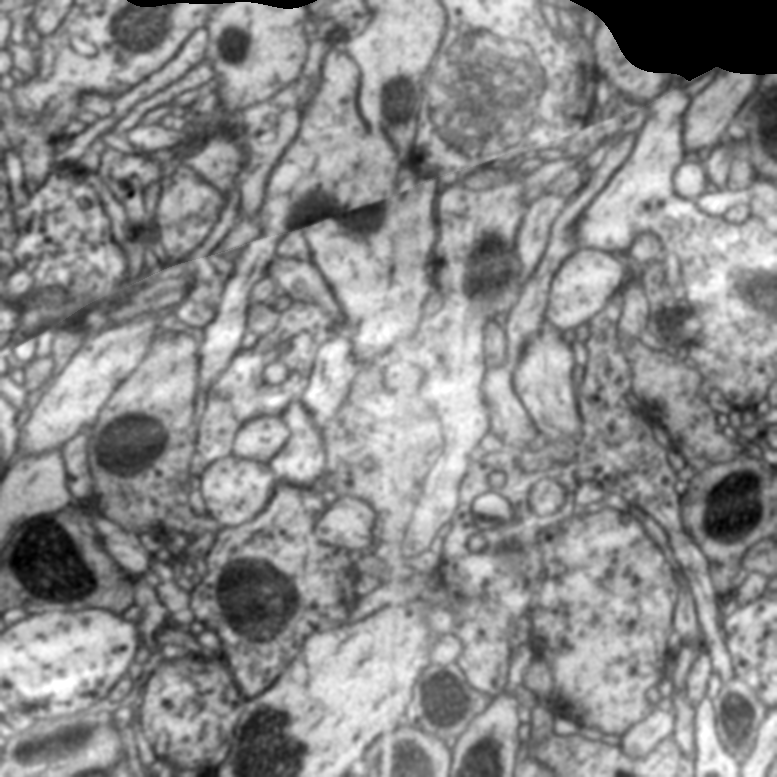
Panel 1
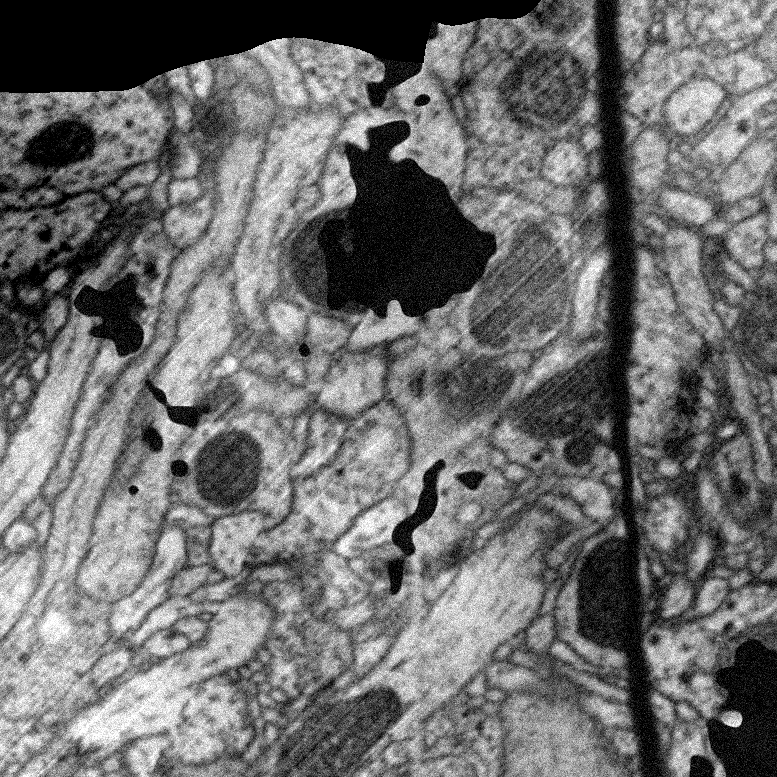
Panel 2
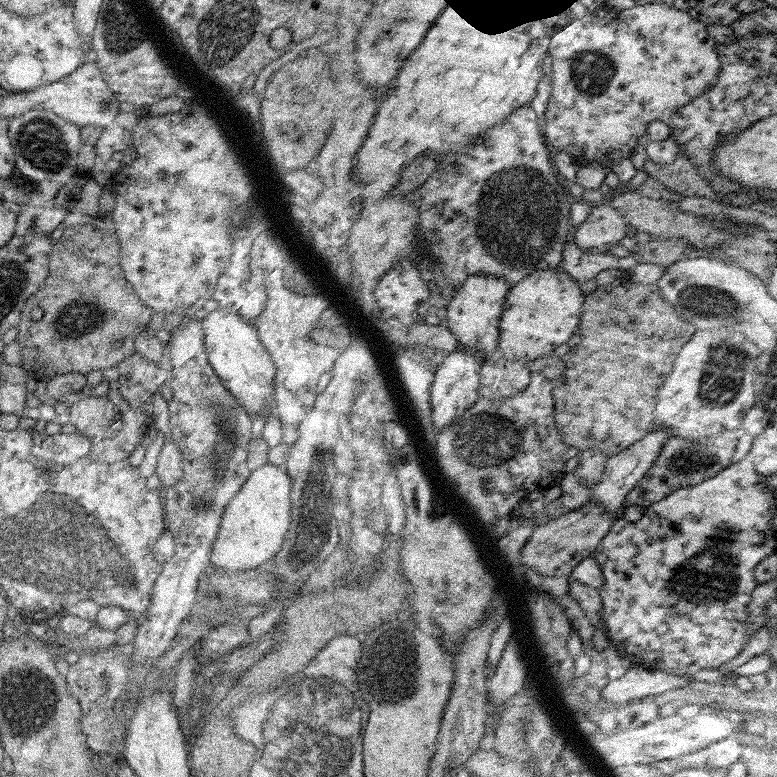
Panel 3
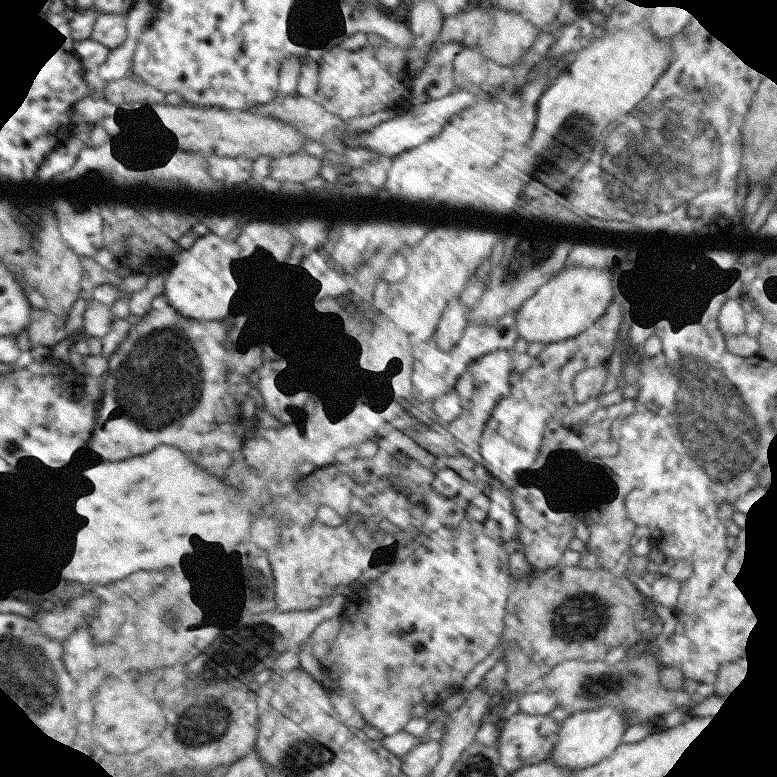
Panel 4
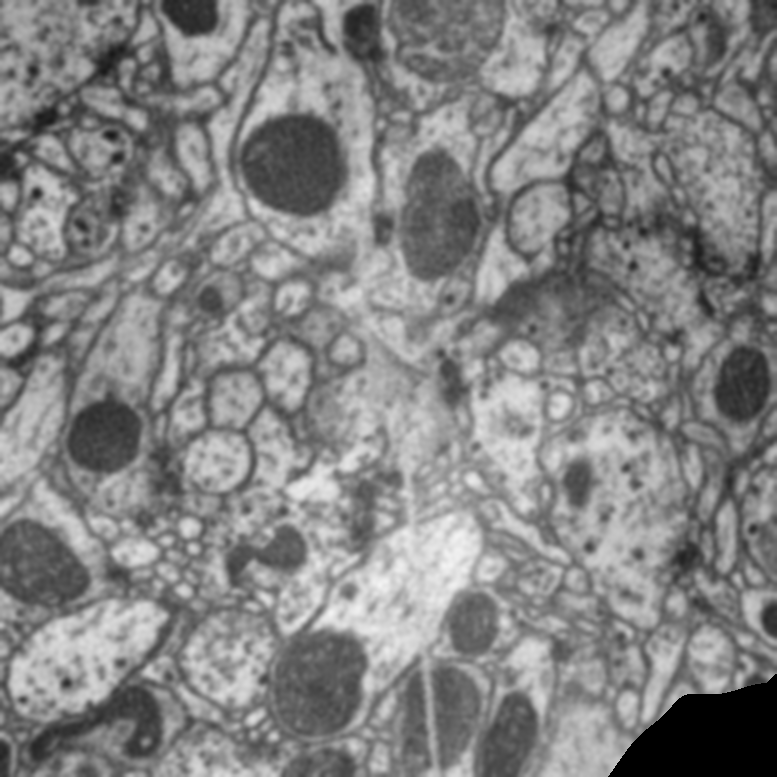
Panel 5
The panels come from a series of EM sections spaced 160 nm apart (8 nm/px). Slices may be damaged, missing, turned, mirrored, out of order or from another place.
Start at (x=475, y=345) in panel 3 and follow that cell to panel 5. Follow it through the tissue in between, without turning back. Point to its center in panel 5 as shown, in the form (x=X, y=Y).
(x=285, y=367)

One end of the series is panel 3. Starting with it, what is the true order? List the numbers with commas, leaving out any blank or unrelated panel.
3, 4, 1, 5, 2

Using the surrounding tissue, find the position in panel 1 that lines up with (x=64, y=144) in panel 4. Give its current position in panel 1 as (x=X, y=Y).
(x=2, y=434)

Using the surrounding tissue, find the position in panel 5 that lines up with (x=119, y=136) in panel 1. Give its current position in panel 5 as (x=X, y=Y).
(x=90, y=109)

